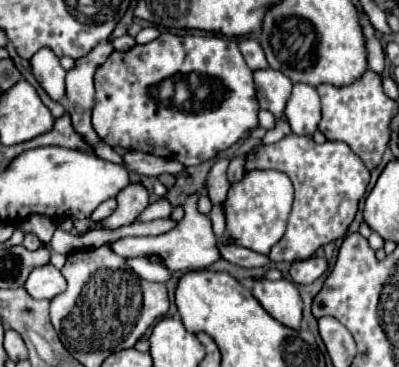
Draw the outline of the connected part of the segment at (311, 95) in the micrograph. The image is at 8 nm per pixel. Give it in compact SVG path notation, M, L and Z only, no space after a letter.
M293 83L293 91L291 97L287 99L283 113L293 133L313 135L321 119L321 105L315 87L307 83Z

